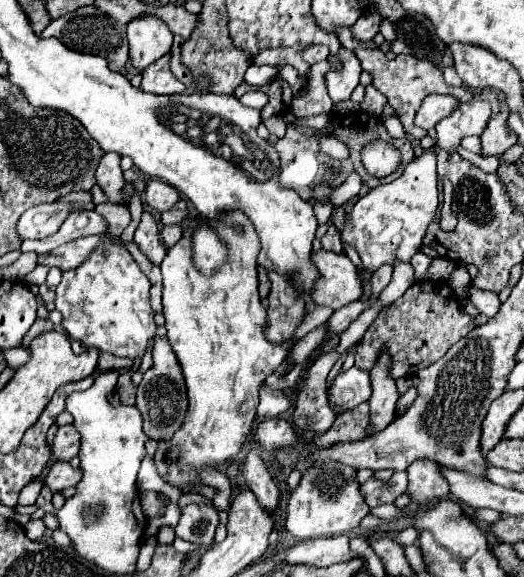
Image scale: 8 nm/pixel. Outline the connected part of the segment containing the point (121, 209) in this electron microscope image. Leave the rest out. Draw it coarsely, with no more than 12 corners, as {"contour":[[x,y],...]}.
{"contour":[[95,205],[95,211],[109,223],[109,233],[123,233],[123,223],[131,221],[125,205]]}

